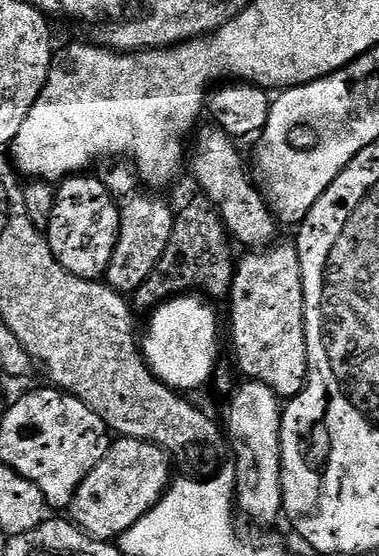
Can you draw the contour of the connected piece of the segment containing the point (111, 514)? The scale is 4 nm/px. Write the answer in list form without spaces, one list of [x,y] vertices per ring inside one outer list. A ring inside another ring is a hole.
[[[126,437],[113,440],[100,463],[74,493],[68,506],[69,520],[94,540],[115,540],[151,510],[168,489],[172,479],[168,471],[168,457],[167,450],[152,442]]]

